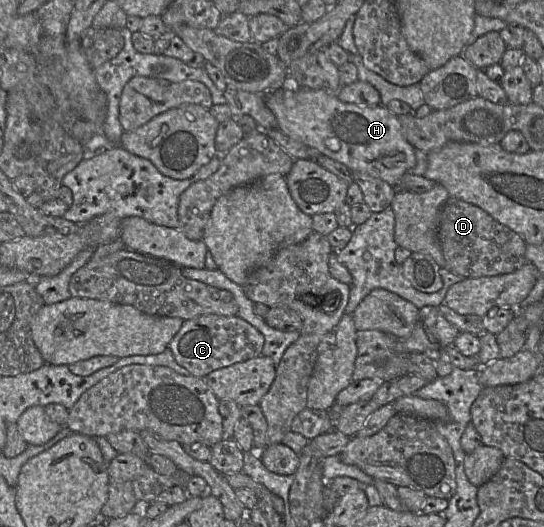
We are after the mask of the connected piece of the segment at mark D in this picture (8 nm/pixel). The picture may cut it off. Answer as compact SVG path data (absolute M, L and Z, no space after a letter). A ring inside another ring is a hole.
M449 197L439 218L437 236L446 269L464 278L510 274L526 264L524 239L476 205Z

